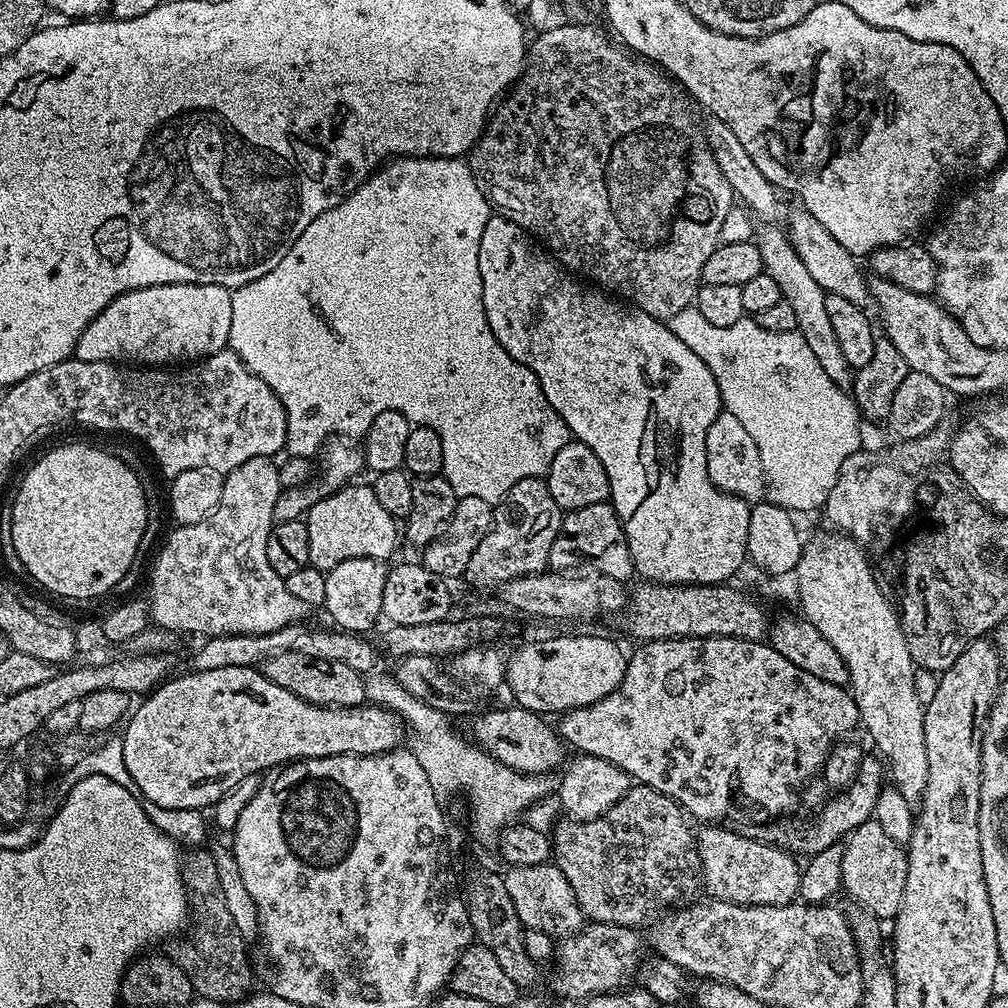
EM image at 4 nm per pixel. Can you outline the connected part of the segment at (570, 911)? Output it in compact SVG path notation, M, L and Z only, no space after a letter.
M555 862L521 868L509 867L507 871L503 873L506 894L510 894L514 910L518 910L518 918L525 929L542 930L553 938L563 938L580 931L586 917L574 898L574 890L570 890L570 882L566 882Z

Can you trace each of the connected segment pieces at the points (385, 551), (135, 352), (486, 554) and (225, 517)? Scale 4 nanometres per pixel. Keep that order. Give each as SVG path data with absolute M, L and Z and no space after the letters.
M352 482L330 491L306 513L310 534L308 562L319 572L327 573L348 558L374 558L387 562L393 559L396 536L398 540L398 521L395 516L386 514L371 486L358 483Z
M159 284L130 290L114 298L82 330L74 356L86 362L120 362L125 356L136 366L199 362L228 348L231 309L232 292L220 284Z
M535 476L514 482L510 490L492 509L490 530L478 542L478 550L470 554L463 579L476 588L499 589L514 578L529 576L548 568L550 546L560 533L562 510L550 498L547 479Z
M266 456L250 458L250 462L242 462L242 466L224 476L222 498L205 520L173 527L152 564L152 589L146 593L150 620L155 627L177 634L193 632L199 638L238 634L261 636L305 619L306 605L286 590L284 577L270 566L270 558L266 558L266 546L262 542L262 530L273 525L272 515L280 491L277 461Z

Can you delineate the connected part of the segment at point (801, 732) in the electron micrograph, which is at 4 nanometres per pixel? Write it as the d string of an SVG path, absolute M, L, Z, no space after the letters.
M680 636L676 639L649 640L641 643L636 653L627 657L628 665L624 671L624 677L620 687L616 688L606 698L602 698L593 704L587 704L584 708L575 708L563 713L559 717L558 731L560 739L565 745L576 747L577 753L604 758L606 762L614 762L614 766L631 776L638 784L652 787L654 791L660 791L683 808L693 821L720 822L728 812L732 804L732 787L736 780L740 780L740 792L752 804L757 804L764 812L769 812L769 817L776 818L779 812L788 812L797 806L808 780L815 777L823 769L828 755L832 753L832 747L844 737L849 735L852 727L860 724L860 715L856 700L847 687L839 684L831 684L806 670L794 666L793 662L784 658L778 650L772 648L771 643L761 640L743 640L738 637L696 637Z

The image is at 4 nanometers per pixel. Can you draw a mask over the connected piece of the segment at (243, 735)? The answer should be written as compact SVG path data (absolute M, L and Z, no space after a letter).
M226 666L226 670L202 670L201 672L188 670L185 676L175 676L165 680L159 688L141 699L144 701L141 702L140 709L137 712L135 709L127 717L126 723L123 725L123 728L125 727L124 733L122 733L124 741L122 758L126 760L126 770L130 774L135 791L148 804L157 804L159 808L208 810L216 805L218 798L222 798L222 794L226 794L226 790L230 790L230 786L238 786L238 782L242 782L242 778L250 778L265 770L275 770L292 763L293 760L309 760L310 758L326 758L327 756L377 756L401 747L402 741L400 739L403 738L404 732L406 736L405 725L400 717L395 712L391 712L389 708L382 708L379 704L371 702L365 702L353 708L334 708L323 704L311 704L303 700L301 696L295 696L290 690L270 682L270 678L266 678L263 671L257 670L255 667Z

